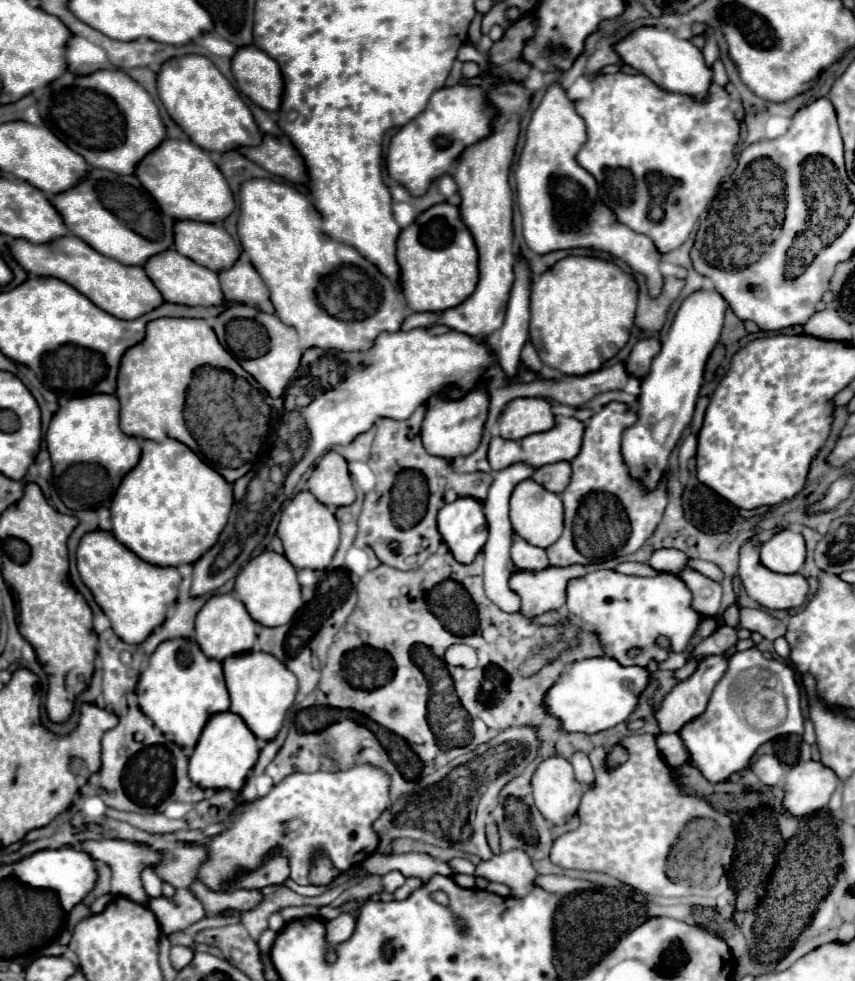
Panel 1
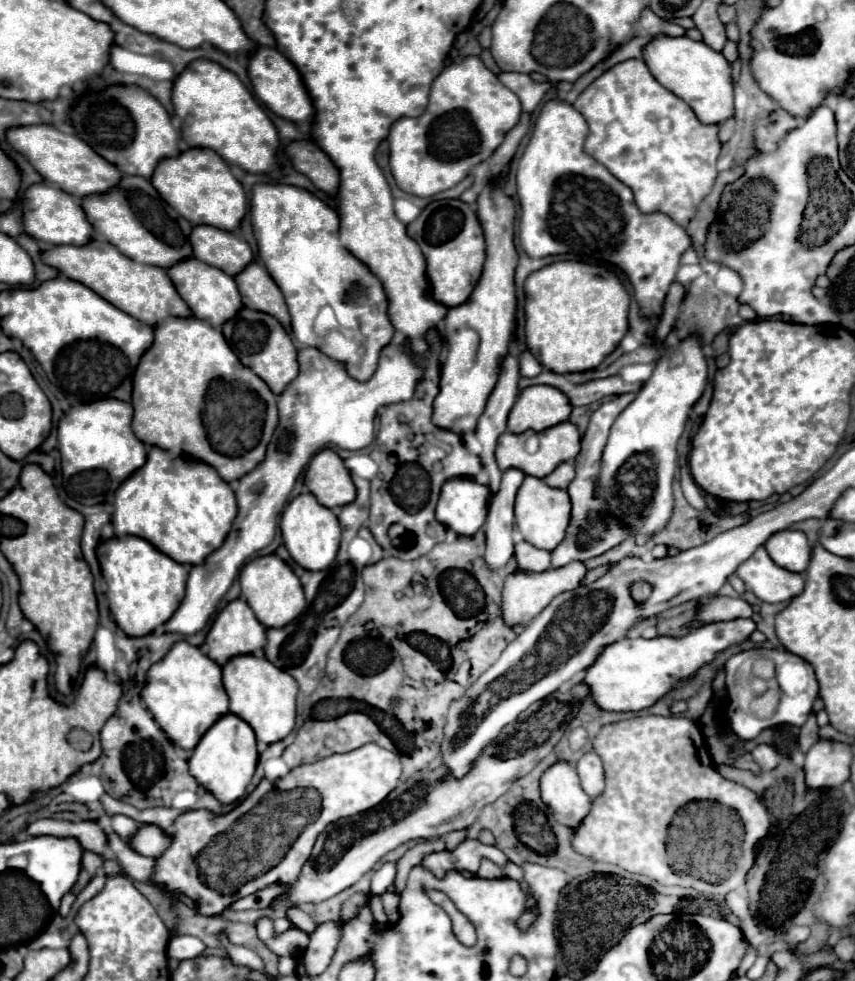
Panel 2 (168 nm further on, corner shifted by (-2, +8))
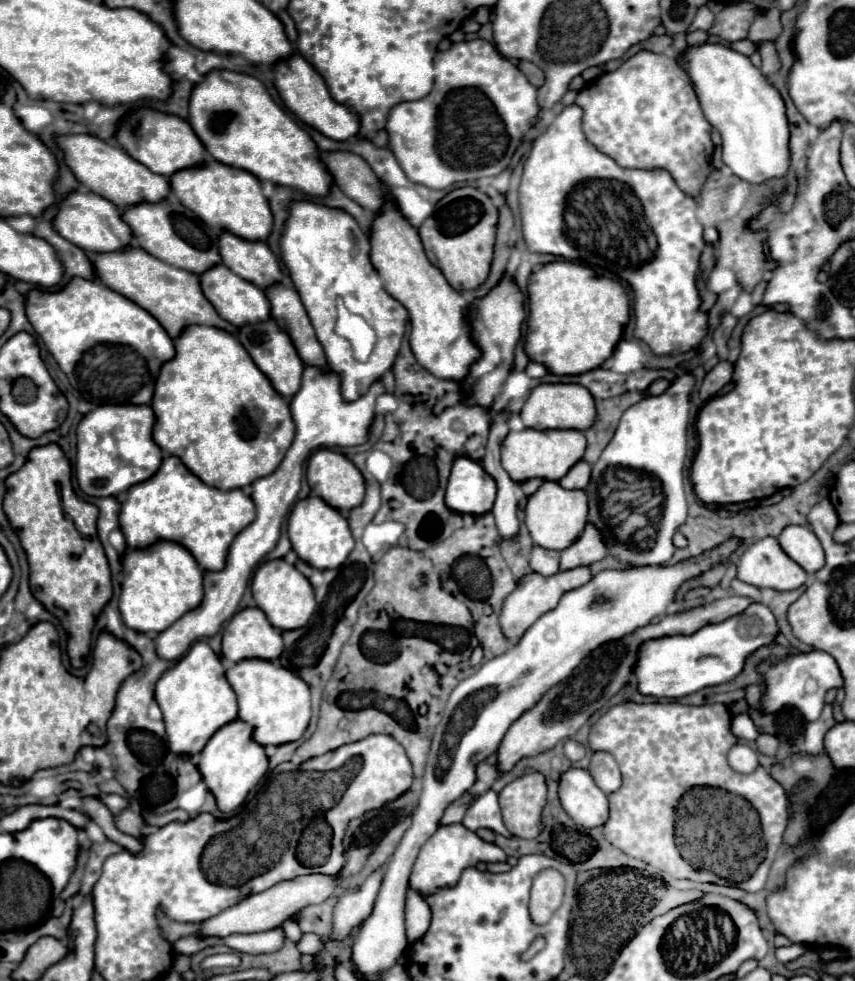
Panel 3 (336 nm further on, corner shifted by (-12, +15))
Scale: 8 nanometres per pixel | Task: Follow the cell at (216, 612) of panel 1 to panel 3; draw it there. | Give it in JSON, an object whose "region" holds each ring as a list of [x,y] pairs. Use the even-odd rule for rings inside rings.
{"region":[[[243,608],[223,630],[223,658],[239,662],[243,658],[273,660],[283,652],[283,638],[273,628],[261,608]]]}

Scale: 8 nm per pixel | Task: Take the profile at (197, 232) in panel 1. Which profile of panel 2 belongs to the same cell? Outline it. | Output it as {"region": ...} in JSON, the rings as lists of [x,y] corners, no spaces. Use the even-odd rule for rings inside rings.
{"region":[[[199,225],[193,229],[193,235],[189,239],[193,243],[195,259],[217,267],[231,277],[239,275],[253,261],[251,247],[235,233]]]}

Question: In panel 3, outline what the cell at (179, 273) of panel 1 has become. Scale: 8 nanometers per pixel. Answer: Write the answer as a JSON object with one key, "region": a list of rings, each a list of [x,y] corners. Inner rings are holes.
{"region":[[[215,264],[211,266],[207,272],[203,272],[199,276],[201,280],[201,290],[205,294],[205,298],[213,304],[213,308],[217,310],[217,314],[227,320],[233,326],[243,326],[243,324],[251,324],[251,322],[259,322],[259,320],[267,320],[269,318],[269,300],[265,298],[265,292],[243,280],[241,276],[237,276],[235,272],[231,272],[225,264]]]}

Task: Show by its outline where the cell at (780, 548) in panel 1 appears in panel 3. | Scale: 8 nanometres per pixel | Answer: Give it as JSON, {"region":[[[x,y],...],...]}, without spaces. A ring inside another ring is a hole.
{"region":[[[787,526],[779,534],[779,544],[791,560],[795,560],[807,574],[815,574],[825,564],[825,554],[819,538],[807,526]]]}

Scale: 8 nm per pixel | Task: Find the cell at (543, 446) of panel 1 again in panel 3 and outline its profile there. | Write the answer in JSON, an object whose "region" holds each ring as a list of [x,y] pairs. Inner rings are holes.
{"region":[[[525,428],[521,432],[509,432],[501,444],[501,464],[515,482],[529,478],[561,480],[569,468],[579,462],[585,454],[585,434],[581,430],[549,430],[541,432],[535,428]]]}

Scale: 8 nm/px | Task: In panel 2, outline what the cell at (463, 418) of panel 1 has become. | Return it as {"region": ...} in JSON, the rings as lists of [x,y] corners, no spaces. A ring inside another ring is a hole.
{"region":[[[501,179],[501,187],[497,187],[497,191],[489,191],[489,187],[483,187],[477,199],[477,217],[481,219],[487,243],[487,257],[481,279],[477,281],[471,297],[465,303],[451,307],[447,317],[443,319],[447,359],[441,367],[441,391],[435,399],[433,423],[437,423],[437,427],[457,431],[459,435],[475,431],[477,419],[485,411],[487,399],[499,379],[499,359],[505,359],[513,337],[513,321],[517,309],[513,281],[513,273],[517,267],[517,251],[513,245],[515,203],[503,193],[503,183],[505,181]]]}

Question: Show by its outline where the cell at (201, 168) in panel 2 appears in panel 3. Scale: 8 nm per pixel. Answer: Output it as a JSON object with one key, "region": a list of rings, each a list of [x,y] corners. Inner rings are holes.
{"region":[[[217,160],[203,162],[199,166],[177,170],[171,178],[171,192],[181,200],[183,206],[191,208],[205,224],[213,228],[233,232],[245,240],[265,240],[271,232],[271,212],[267,198],[261,192],[259,180],[241,168],[221,164]]]}

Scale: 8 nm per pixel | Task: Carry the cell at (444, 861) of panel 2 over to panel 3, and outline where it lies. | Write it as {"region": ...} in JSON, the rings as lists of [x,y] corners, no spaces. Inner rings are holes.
{"region":[[[463,824],[441,826],[421,848],[409,878],[409,886],[415,888],[419,894],[427,894],[435,888],[457,884],[463,868],[467,866],[477,866],[479,862],[487,864],[487,862],[505,862],[505,860],[507,860],[507,854],[497,844],[481,840],[475,832],[467,830]]]}

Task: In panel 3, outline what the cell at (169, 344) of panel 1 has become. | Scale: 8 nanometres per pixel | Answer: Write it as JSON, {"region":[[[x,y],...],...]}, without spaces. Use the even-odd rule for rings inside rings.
{"region":[[[191,324],[183,328],[183,332],[175,338],[175,356],[161,366],[151,408],[155,412],[153,440],[159,444],[159,448],[171,456],[181,458],[181,462],[191,472],[195,472],[195,476],[219,490],[243,488],[253,480],[271,474],[283,460],[295,434],[295,424],[291,420],[289,404],[285,402],[285,398],[255,366],[239,340],[215,326]],[[243,410],[247,410],[253,420],[257,420],[257,434],[249,440],[243,440],[237,434],[237,416]]]}

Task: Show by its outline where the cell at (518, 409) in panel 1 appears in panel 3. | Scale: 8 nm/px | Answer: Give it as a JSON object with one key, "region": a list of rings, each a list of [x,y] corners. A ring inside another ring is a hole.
{"region":[[[539,384],[521,408],[521,420],[527,428],[549,430],[549,428],[575,428],[585,430],[595,420],[595,402],[591,392],[581,384]]]}

